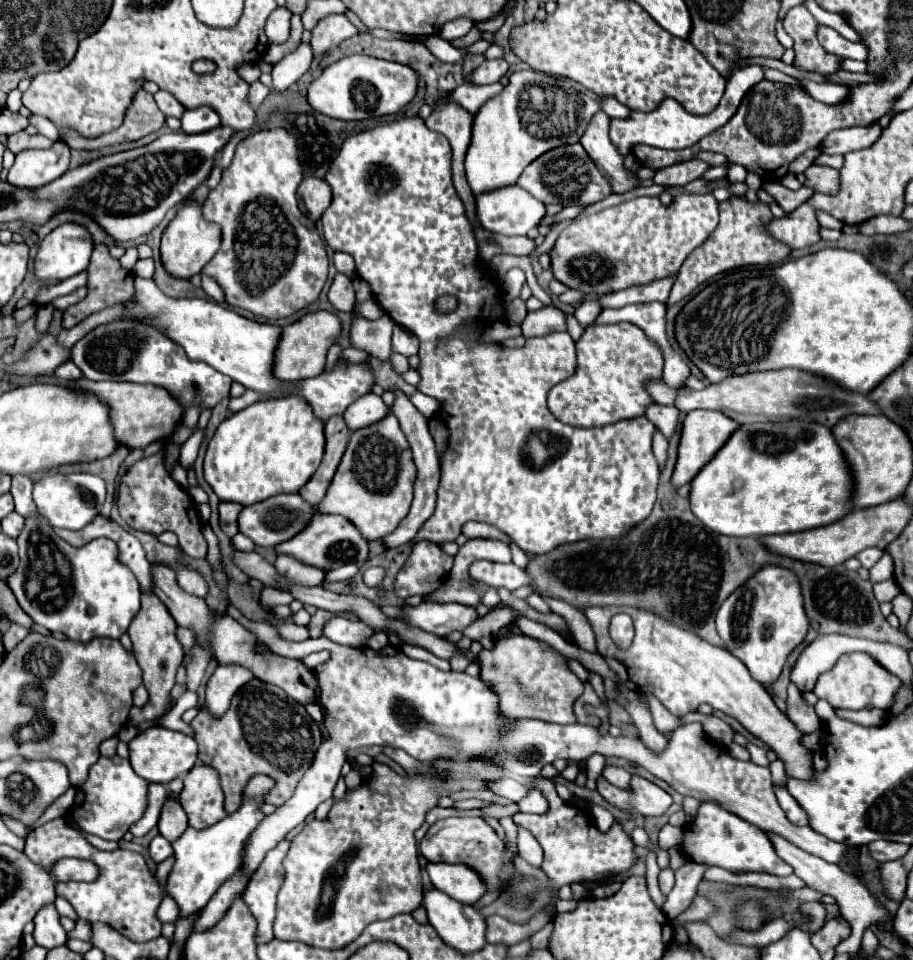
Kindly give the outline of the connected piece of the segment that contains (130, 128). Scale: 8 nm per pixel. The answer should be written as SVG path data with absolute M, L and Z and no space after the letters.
M139 90L125 114L125 122L117 130L101 134L97 138L81 138L81 134L75 134L75 130L65 130L63 142L75 150L93 150L139 140L151 132L157 132L159 128L163 128L163 124L165 114L157 108L153 96L145 90Z

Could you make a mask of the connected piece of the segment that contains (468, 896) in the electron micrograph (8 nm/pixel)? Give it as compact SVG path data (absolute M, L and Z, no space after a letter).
M429 862L427 874L435 888L465 904L475 904L487 892L485 880L477 876L477 872L471 866L465 864Z

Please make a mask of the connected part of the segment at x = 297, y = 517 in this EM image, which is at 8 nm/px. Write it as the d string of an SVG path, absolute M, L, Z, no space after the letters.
M277 494L263 502L245 506L243 512L239 514L239 532L249 536L259 546L277 546L293 538L295 534L299 534L315 514L317 514L317 508L305 502L299 494Z

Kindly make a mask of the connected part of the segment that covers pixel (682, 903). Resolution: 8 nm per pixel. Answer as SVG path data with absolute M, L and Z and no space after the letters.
M690 860L683 868L675 871L675 888L669 892L667 902L663 906L665 914L673 914L673 912L679 914L679 912L683 912L683 908L687 908L691 904L705 870L707 870L707 866L695 864Z

